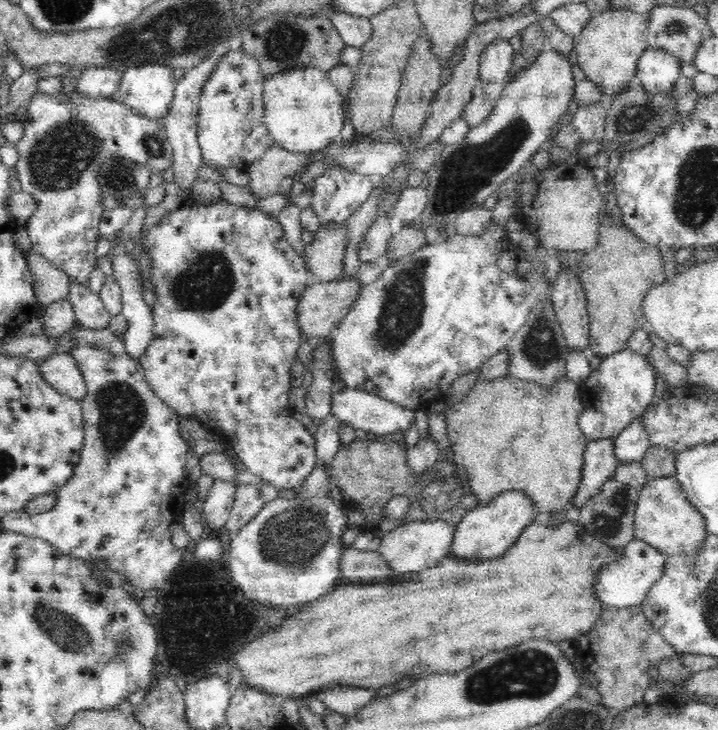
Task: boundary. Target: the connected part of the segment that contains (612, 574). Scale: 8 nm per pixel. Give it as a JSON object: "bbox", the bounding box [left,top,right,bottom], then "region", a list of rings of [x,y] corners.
{"bbox":[592,538,665,610],"region":[[[636,538],[631,540],[624,549],[623,556],[602,562],[597,574],[593,575],[593,578],[596,578],[594,586],[592,586],[596,600],[600,600],[600,606],[603,609],[629,610],[640,607],[652,582],[656,582],[656,579],[660,578],[664,560],[665,558],[656,551],[656,548],[648,543]]]}

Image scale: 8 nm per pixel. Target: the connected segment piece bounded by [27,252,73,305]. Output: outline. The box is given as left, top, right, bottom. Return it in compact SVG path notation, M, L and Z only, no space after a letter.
M38 253L27 256L30 269L35 279L35 291L39 302L51 305L59 300L69 300L71 284L68 274L49 265Z

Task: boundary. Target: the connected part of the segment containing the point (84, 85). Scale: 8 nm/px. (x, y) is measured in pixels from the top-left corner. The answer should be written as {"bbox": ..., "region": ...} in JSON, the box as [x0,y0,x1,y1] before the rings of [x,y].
{"bbox":[77,67,126,98],"region":[[[87,67],[77,80],[77,89],[94,98],[117,96],[126,68]]]}

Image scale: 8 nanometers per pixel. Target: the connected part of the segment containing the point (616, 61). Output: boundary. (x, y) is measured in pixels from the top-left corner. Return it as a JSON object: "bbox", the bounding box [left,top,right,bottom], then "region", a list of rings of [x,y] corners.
{"bbox":[573,7,649,102],"region":[[[610,7],[599,13],[592,13],[584,30],[576,37],[573,52],[576,63],[587,78],[602,85],[606,102],[614,94],[626,89],[626,84],[634,78],[637,61],[648,47],[647,32],[649,13],[632,10],[631,7]]]}

